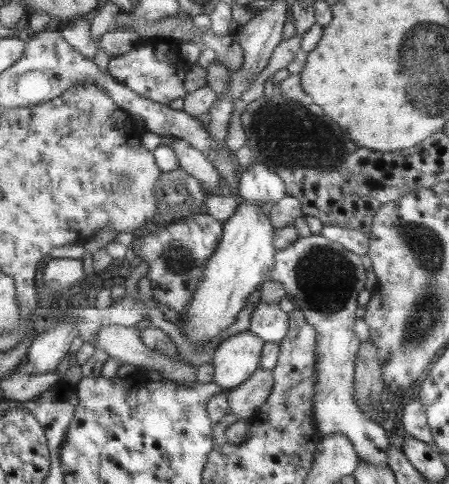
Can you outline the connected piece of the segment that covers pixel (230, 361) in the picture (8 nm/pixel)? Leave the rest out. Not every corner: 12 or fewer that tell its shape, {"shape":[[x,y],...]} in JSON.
{"shape":[[251,331],[214,352],[215,380],[239,388],[262,366],[266,342]]}

